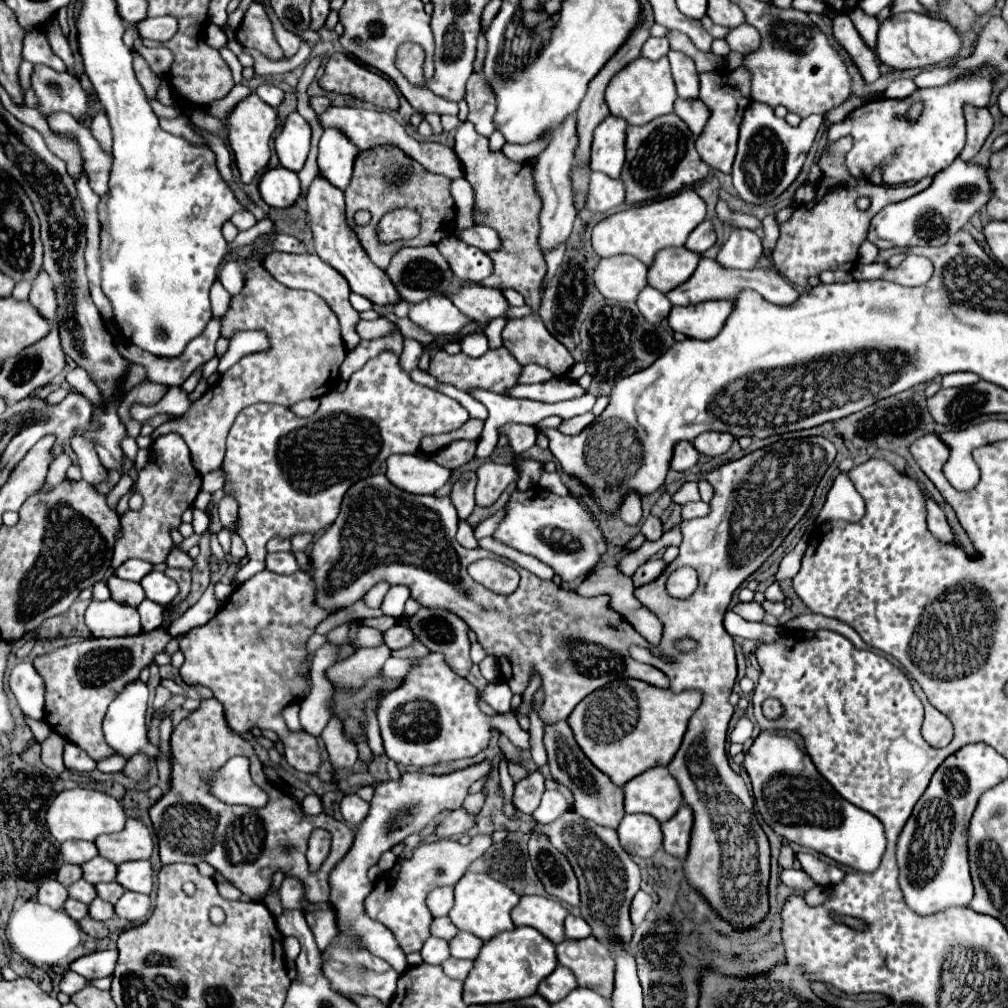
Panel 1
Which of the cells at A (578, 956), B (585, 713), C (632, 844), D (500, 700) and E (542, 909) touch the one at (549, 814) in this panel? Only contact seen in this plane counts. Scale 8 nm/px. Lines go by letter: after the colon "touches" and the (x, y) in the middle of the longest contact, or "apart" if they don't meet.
A: apart
B: apart
C: apart
D: apart
E: apart

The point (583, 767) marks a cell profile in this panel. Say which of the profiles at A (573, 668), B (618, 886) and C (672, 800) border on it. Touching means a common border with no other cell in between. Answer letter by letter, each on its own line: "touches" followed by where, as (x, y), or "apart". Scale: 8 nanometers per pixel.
A: touches (556, 722)
B: touches (593, 821)
C: touches (624, 800)

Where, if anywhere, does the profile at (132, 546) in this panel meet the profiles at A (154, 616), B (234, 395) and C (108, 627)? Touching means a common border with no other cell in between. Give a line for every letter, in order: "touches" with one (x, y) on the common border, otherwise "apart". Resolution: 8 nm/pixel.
A: apart
B: touches (185, 444)
C: apart

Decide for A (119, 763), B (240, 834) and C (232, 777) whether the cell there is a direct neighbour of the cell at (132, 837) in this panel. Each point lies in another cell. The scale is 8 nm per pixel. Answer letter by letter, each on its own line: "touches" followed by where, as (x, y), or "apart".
A: apart
B: touches (153, 834)
C: apart

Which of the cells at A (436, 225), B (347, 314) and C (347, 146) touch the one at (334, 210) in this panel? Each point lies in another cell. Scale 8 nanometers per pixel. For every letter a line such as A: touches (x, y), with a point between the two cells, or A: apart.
A: touches (356, 235)
B: touches (333, 268)
C: touches (329, 181)

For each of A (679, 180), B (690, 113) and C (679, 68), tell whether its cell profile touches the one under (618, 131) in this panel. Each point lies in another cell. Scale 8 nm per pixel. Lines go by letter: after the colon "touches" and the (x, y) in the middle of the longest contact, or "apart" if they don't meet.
A: touches (625, 150)
B: apart
C: apart

